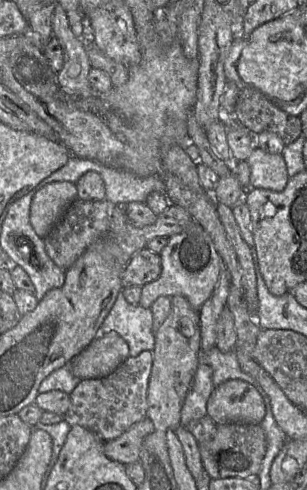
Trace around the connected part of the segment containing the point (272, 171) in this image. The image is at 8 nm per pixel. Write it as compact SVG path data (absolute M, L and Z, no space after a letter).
M254 146L246 162L250 167L250 188L284 190L290 177L281 154L267 153Z

